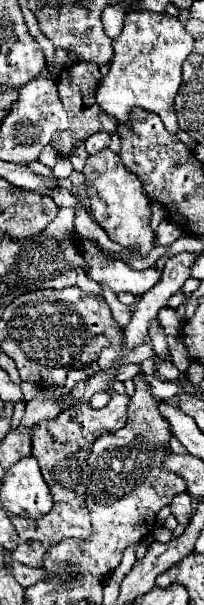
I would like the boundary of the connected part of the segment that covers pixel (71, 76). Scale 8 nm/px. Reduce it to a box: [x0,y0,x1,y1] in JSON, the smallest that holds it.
[51,61,118,156]

